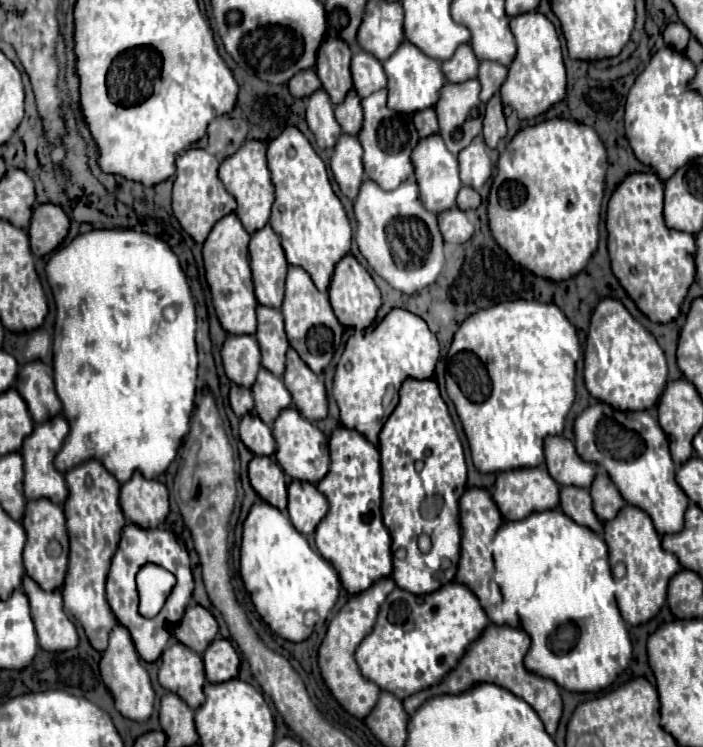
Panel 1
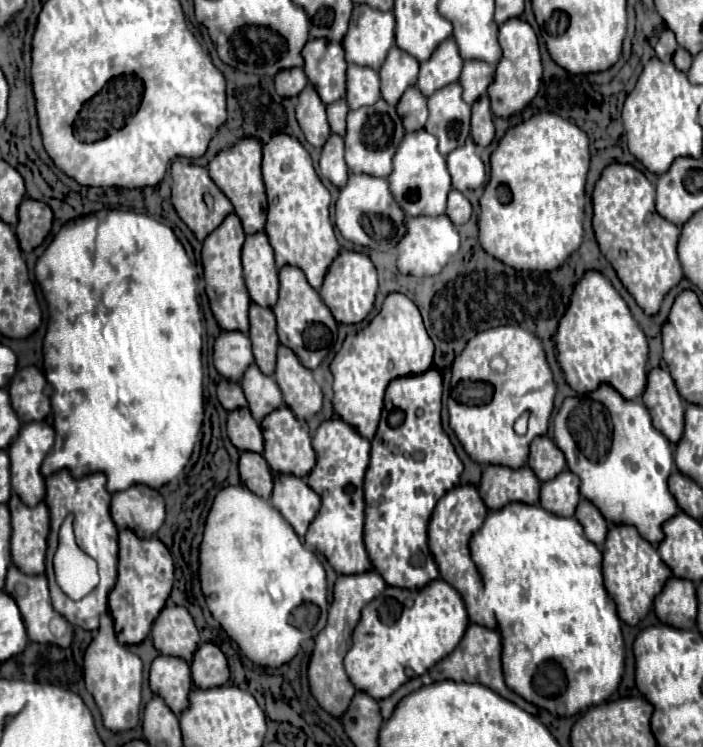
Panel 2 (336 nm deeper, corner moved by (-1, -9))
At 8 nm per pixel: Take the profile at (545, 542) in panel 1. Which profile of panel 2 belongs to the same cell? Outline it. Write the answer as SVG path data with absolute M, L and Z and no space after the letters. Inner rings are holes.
M507 503L501 511L493 511L491 509L487 509L487 517L485 517L485 523L481 525L481 529L477 529L473 535L471 535L471 541L469 541L469 549L471 549L471 559L473 559L473 563L475 563L475 567L477 567L477 571L479 571L479 575L481 575L481 581L483 581L483 599L485 599L485 611L483 611L483 621L485 621L485 626L489 629L495 629L497 631L501 631L501 641L503 641L503 655L501 655L501 661L503 661L503 675L505 679L505 683L507 683L507 687L511 689L511 691L517 691L517 695L521 695L525 701L529 701L529 703L533 703L535 707L539 707L539 709L545 709L545 711L549 711L551 715L557 715L557 717L571 717L571 715L577 715L579 711L585 711L585 709L589 709L591 705L599 705L599 703L603 703L605 699L609 699L609 695L619 687L619 681L621 681L621 675L623 675L623 637L621 637L621 621L619 621L619 617L617 617L617 609L615 609L615 603L609 599L609 595L607 595L607 591L605 591L605 587L603 587L603 575L601 575L601 551L589 541L589 539L585 539L585 533L583 533L583 527L581 527L581 523L577 523L577 519L575 517L559 517L559 515L553 515L553 513L549 513L549 511L545 511L541 505L527 505L527 503Z

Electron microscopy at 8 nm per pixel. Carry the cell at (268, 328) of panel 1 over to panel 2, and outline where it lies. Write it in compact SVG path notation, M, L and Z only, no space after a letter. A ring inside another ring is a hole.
M251 303L249 307L249 337L253 343L253 357L257 367L265 375L275 373L275 353L277 353L277 333L275 333L275 315L269 307Z

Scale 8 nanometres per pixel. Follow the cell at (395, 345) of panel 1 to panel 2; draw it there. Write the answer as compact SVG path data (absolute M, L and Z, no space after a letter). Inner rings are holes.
M389 293L381 311L367 327L349 335L331 361L333 409L355 427L365 439L373 439L383 407L383 393L389 381L403 375L425 373L433 363L433 341L429 339L417 305L403 293Z

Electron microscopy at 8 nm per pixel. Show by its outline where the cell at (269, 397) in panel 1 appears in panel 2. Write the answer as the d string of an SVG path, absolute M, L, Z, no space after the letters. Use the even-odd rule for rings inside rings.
M255 363L249 365L245 375L241 377L241 389L247 397L251 415L257 421L261 421L265 415L283 405L283 395L275 379L271 375L261 373L261 369Z

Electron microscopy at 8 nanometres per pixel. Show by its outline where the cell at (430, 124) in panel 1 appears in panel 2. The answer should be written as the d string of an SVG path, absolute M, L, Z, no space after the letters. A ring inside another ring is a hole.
M409 87L409 91L401 95L401 103L397 103L397 115L401 115L405 131L419 131L425 127L427 99L417 87Z

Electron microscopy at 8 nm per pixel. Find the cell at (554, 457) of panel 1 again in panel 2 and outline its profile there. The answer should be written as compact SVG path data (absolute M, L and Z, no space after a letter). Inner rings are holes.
M543 435L531 443L529 467L535 471L539 481L549 481L565 469L565 455L547 435Z

